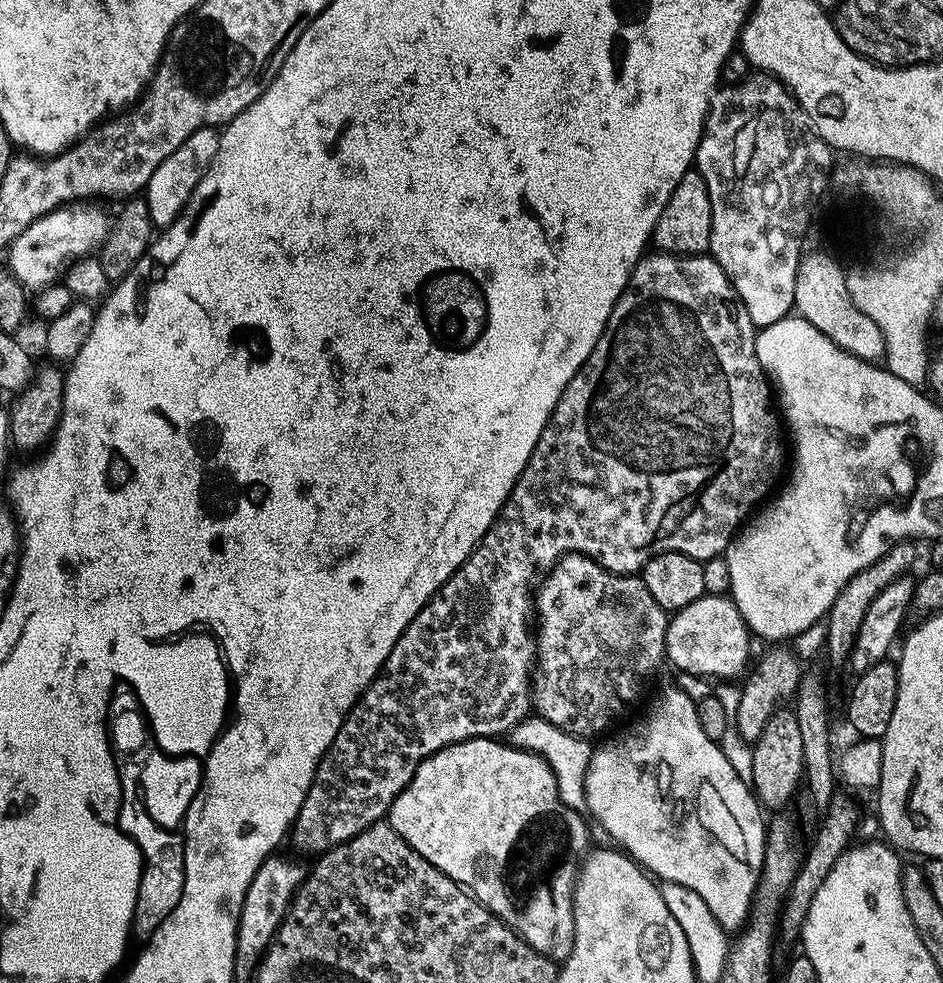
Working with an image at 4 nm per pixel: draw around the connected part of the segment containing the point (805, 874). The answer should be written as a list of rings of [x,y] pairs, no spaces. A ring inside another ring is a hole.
[[[836,794],[829,802],[829,806],[822,812],[824,821],[820,824],[820,829],[816,832],[816,837],[812,840],[812,845],[808,848],[808,853],[803,853],[800,869],[796,872],[794,882],[786,894],[786,898],[780,905],[780,915],[778,917],[778,940],[784,944],[792,944],[801,939],[804,931],[806,914],[810,908],[810,902],[814,900],[814,894],[818,892],[818,886],[826,880],[826,874],[838,862],[838,858],[853,843],[852,835],[856,832],[856,827],[860,824],[860,812],[856,809],[856,804],[848,796]]]

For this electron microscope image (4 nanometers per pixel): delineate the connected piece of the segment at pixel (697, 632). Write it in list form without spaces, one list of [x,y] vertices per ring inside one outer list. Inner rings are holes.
[[[708,594],[703,600],[694,601],[669,619],[666,660],[669,665],[672,663],[674,667],[681,668],[692,676],[739,677],[750,664],[748,639],[748,624],[742,618],[736,603],[727,595]]]

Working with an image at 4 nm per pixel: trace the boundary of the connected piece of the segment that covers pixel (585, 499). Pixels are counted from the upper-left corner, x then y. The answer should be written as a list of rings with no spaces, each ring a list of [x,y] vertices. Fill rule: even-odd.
[[[659,250],[640,257],[634,266],[628,287],[618,298],[594,350],[586,362],[576,371],[575,377],[566,386],[562,398],[556,403],[551,418],[546,422],[538,442],[528,459],[528,465],[522,470],[518,482],[506,498],[496,520],[486,530],[476,549],[465,558],[462,567],[451,576],[428,600],[428,605],[417,614],[410,626],[398,638],[394,650],[386,658],[379,676],[364,689],[356,705],[345,716],[334,742],[328,747],[328,753],[321,758],[320,765],[312,779],[310,790],[296,815],[296,823],[290,829],[290,844],[300,852],[323,854],[330,848],[337,848],[353,840],[360,832],[379,824],[387,817],[390,806],[398,794],[414,778],[418,766],[438,750],[449,748],[463,740],[473,740],[479,736],[500,738],[526,720],[533,711],[532,682],[536,663],[536,637],[534,635],[534,589],[538,584],[538,575],[546,574],[561,558],[569,552],[578,552],[598,561],[607,572],[636,574],[643,569],[644,563],[659,556],[661,552],[686,554],[691,560],[709,562],[723,557],[728,551],[742,522],[753,515],[754,509],[761,503],[760,499],[768,492],[772,479],[786,468],[786,436],[782,431],[782,420],[772,409],[774,392],[770,387],[769,377],[758,362],[756,353],[755,322],[750,318],[746,306],[732,289],[730,278],[718,266],[711,255],[674,256]]]

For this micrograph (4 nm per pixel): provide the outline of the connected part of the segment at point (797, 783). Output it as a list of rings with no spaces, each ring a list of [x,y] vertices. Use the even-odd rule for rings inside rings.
[[[778,710],[766,722],[762,734],[751,745],[752,776],[750,787],[756,793],[756,799],[765,809],[780,810],[802,784],[804,775],[803,748],[801,731],[798,730],[798,720],[792,710]]]

